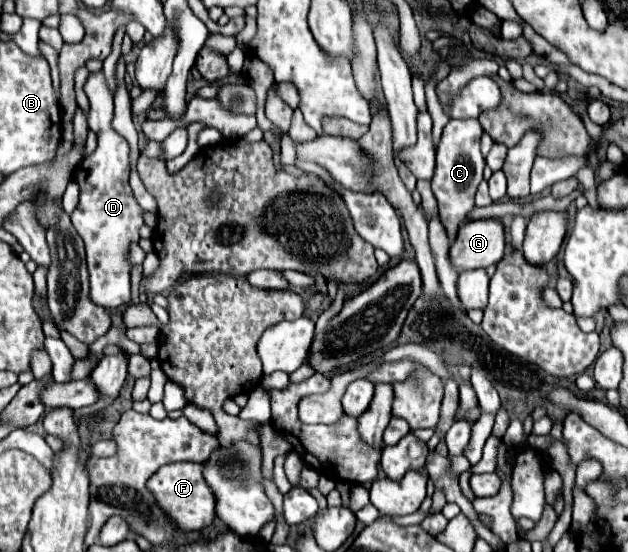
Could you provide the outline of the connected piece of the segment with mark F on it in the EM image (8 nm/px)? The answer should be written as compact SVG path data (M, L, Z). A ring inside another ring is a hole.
M168 463L162 465L148 481L148 489L154 493L158 505L170 513L170 519L186 531L200 531L216 519L216 495L204 481L202 463Z

